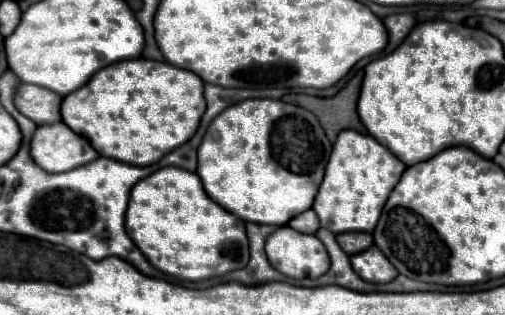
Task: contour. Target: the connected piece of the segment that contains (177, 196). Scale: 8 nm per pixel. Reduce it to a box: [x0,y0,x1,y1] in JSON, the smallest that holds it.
[125,167,249,281]

